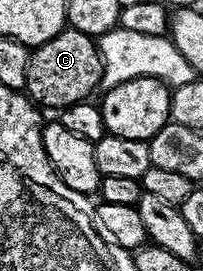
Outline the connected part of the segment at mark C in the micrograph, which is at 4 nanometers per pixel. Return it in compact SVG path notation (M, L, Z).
M67 26L49 42L34 45L27 67L26 95L44 109L62 110L70 104L81 104L96 87L103 83L103 59L96 37L81 34L81 30Z

